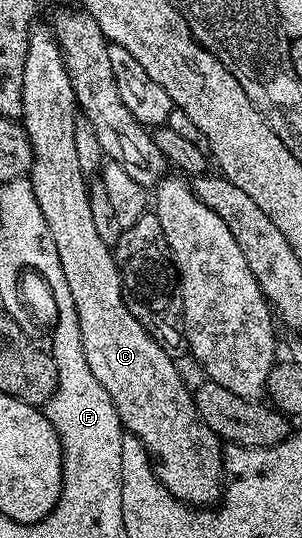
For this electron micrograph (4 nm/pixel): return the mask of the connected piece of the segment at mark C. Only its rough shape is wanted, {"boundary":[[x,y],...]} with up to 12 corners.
{"boundary":[[52,28],[23,67],[33,185],[83,355],[176,501],[216,506],[223,442],[131,315],[79,171]]}

